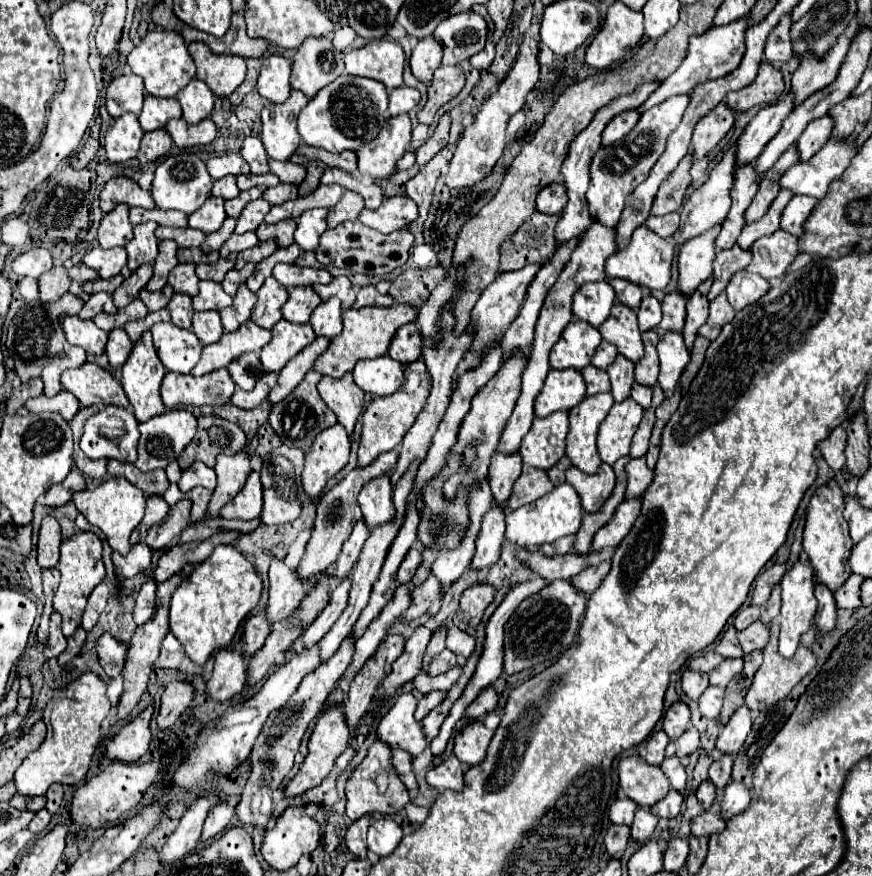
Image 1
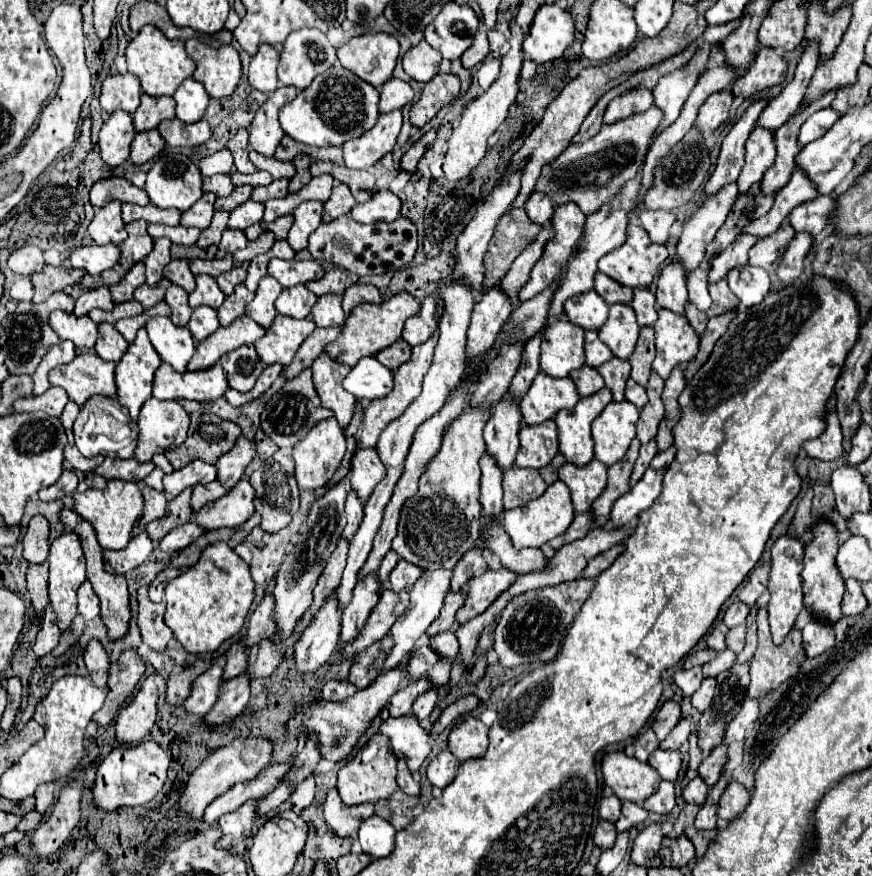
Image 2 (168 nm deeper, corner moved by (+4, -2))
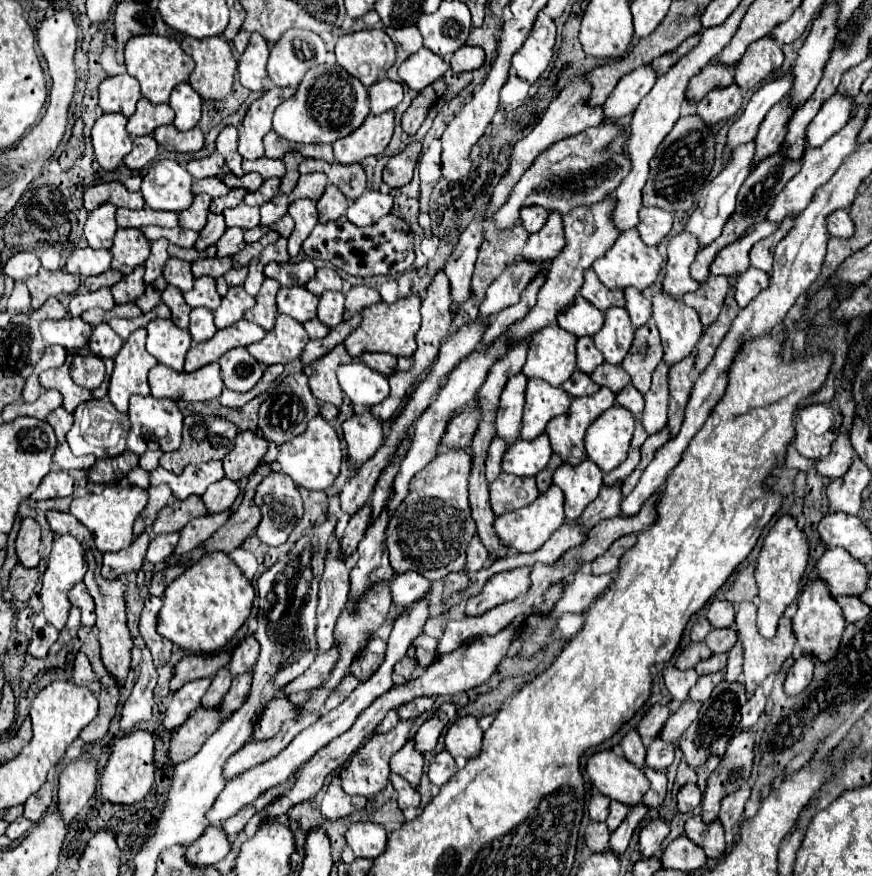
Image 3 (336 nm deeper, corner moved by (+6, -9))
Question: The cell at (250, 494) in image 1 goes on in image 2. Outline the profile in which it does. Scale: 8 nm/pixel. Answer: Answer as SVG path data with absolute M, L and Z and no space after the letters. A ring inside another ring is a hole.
M243 477L227 495L219 497L215 503L205 505L197 515L195 523L203 525L207 531L219 527L237 527L253 517L255 491L247 477Z

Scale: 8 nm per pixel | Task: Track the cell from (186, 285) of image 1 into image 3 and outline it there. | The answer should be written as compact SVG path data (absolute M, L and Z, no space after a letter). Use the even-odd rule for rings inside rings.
M169 258L165 268L163 268L163 276L171 286L177 286L181 292L187 292L189 288L193 288L193 274L191 274L191 264L179 258Z

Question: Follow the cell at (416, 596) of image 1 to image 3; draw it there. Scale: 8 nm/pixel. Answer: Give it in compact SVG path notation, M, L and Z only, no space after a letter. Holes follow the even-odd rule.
M333 648L327 652L321 652L317 656L317 660L299 678L295 678L293 682L289 682L281 688L283 694L291 696L291 694L301 694L301 692L309 692L309 690L317 688L317 684L321 684L321 680L325 680L325 676L329 676L329 672L333 670L335 658L337 658L337 652L333 652Z

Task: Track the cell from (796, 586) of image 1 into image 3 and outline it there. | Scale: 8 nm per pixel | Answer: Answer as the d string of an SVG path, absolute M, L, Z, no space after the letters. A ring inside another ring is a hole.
M779 516L769 534L763 540L763 548L757 558L757 570L755 570L755 582L759 588L759 610L757 610L757 628L761 636L773 638L777 632L777 622L783 616L785 608L797 598L799 594L799 582L807 566L809 556L809 540L805 532L797 526L797 520L793 516Z

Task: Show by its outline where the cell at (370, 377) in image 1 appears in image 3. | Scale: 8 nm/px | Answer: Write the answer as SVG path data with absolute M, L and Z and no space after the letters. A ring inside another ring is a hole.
M359 360L341 364L337 368L341 390L351 398L355 406L375 406L389 396L387 376L371 370Z

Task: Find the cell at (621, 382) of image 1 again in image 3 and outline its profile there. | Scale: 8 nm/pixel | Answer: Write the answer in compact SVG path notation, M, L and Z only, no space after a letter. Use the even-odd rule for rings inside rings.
M603 362L601 366L597 366L591 374L593 382L599 384L599 386L607 386L611 388L615 394L621 392L621 388L625 388L631 380L631 376L617 364L609 364L609 362Z

